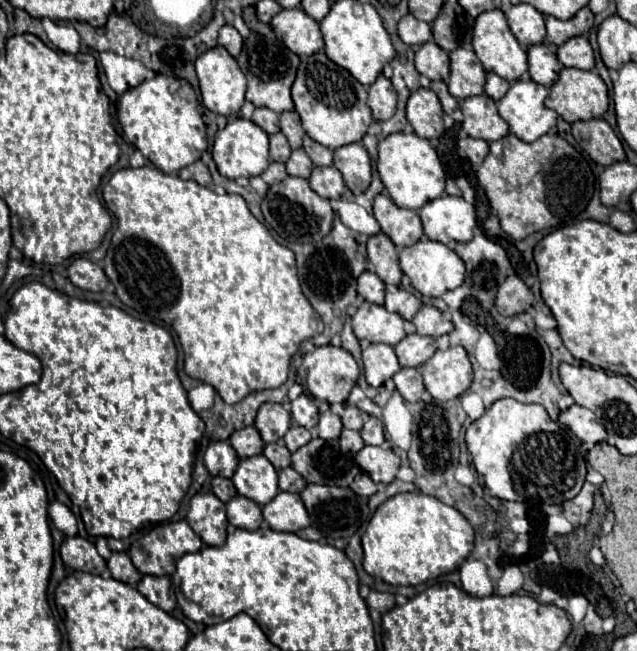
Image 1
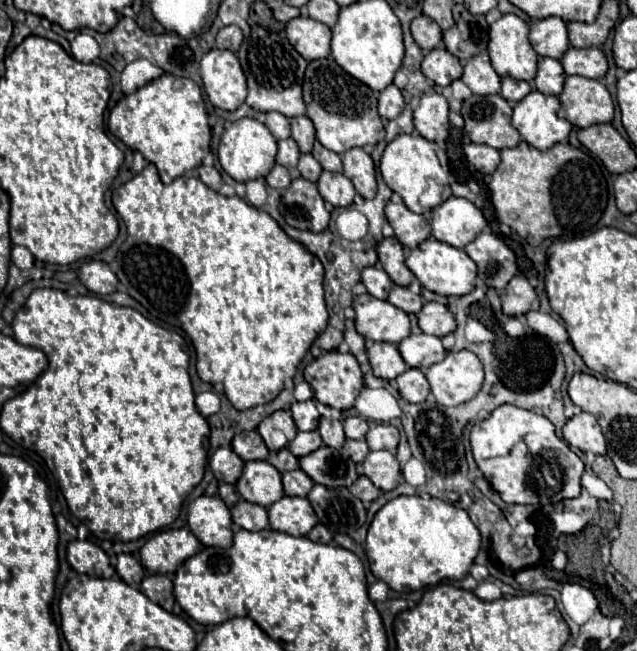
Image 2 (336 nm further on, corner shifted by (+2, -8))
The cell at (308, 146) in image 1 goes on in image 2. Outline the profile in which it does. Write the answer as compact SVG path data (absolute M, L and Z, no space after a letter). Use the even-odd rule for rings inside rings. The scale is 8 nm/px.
M315 142L313 146L313 158L323 166L323 170L329 170L329 172L341 172L341 156L327 150L325 146L321 146L319 142Z

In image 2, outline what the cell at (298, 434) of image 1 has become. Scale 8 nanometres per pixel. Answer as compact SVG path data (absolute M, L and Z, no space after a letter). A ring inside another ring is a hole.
M297 432L295 440L291 440L287 448L289 448L297 458L301 458L301 456L317 450L319 446L323 446L323 440L321 440L319 432Z

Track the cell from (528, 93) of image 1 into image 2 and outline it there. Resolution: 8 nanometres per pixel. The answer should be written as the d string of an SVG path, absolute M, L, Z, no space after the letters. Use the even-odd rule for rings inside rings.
M533 90L513 108L511 124L527 144L537 150L549 150L553 144L567 142L571 132L571 124L557 118L559 106L557 96L545 96Z

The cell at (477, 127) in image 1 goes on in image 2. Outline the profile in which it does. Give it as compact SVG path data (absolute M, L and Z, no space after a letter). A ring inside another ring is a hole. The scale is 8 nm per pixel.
M499 94L471 96L463 102L461 116L465 120L465 134L475 144L487 144L503 150L519 144L521 136L511 126L511 106Z

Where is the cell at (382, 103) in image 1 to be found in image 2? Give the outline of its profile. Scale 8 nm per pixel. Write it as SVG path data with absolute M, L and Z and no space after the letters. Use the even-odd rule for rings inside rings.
M389 84L381 94L379 94L379 116L385 120L397 118L403 110L403 94L397 86Z

